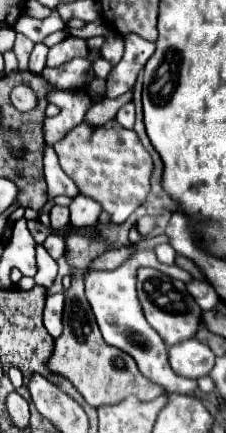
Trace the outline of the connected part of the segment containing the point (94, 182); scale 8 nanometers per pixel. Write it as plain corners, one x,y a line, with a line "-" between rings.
109,121
103,127
89,127
89,125
81,123
63,141
55,143
55,151
59,155
61,169
75,181
75,185
79,187
79,193
95,199
103,207
103,211
109,213
109,221
115,225
121,225
149,195
149,189
151,189
149,179
151,179
151,171
153,171
153,161
151,161
149,153
145,151
145,147
141,145
135,131
123,129
121,125
117,127
115,121

